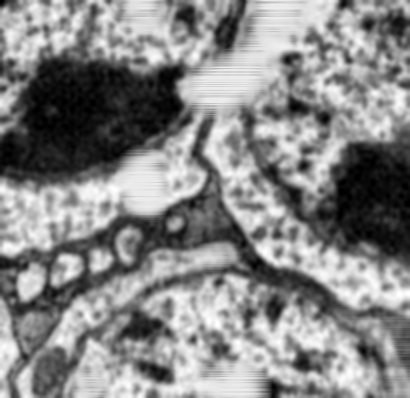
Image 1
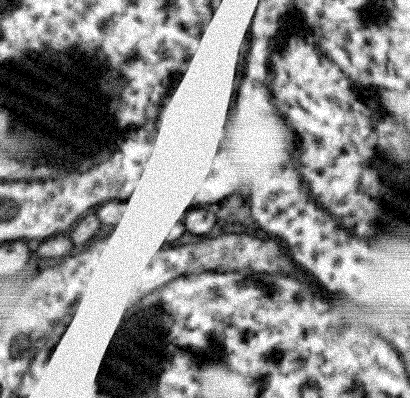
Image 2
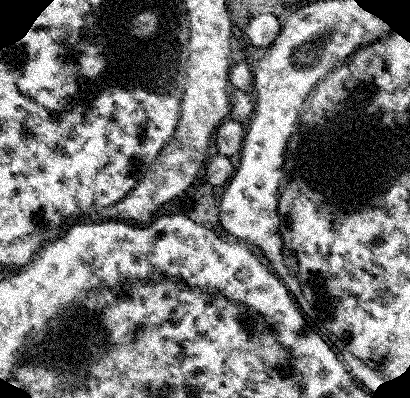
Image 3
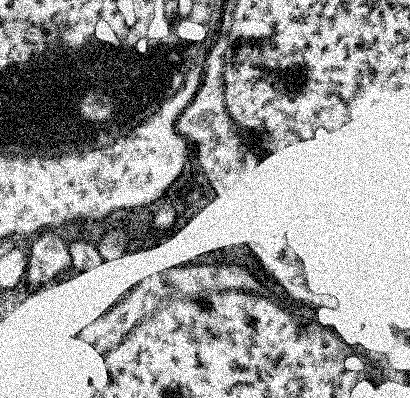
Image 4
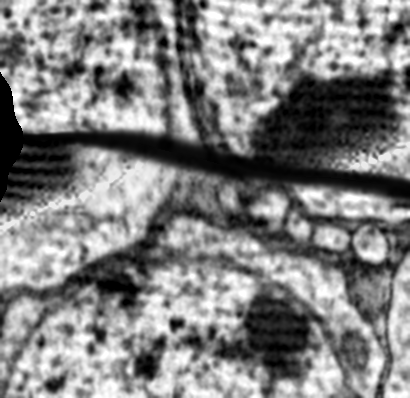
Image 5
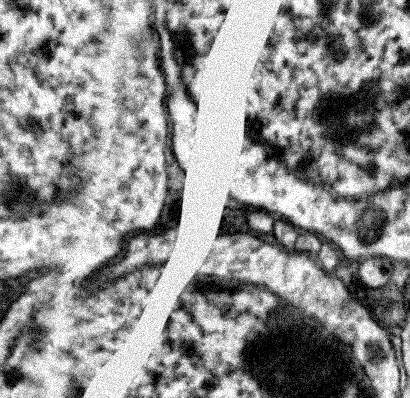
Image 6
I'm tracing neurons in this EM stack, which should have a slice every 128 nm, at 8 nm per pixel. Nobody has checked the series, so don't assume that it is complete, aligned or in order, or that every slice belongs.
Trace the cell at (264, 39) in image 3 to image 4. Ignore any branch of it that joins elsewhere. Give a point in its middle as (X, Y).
(9, 269)

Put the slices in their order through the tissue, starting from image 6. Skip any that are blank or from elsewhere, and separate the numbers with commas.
6, 3, 2, 5, 1, 4

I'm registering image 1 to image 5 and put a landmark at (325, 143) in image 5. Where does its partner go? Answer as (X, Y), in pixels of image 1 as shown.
(91, 123)

